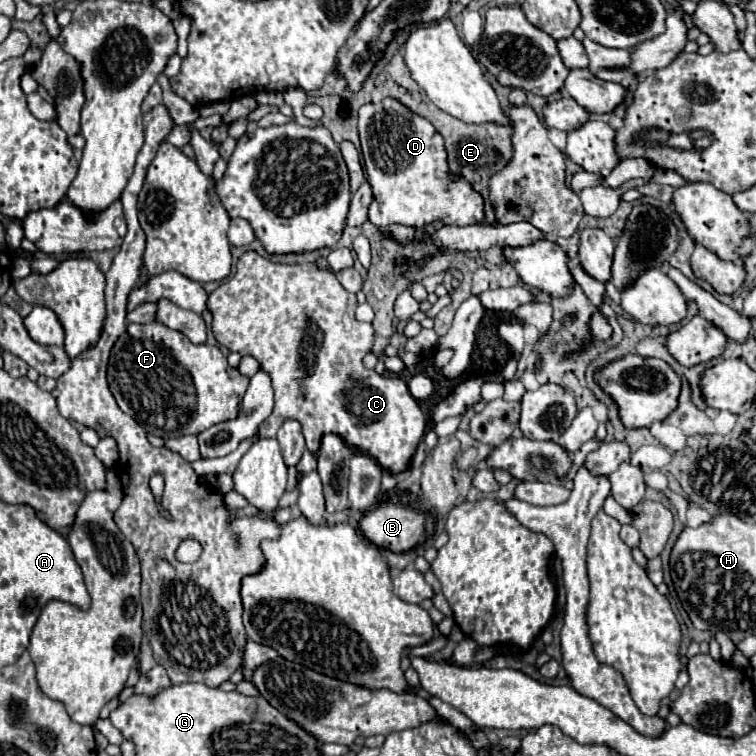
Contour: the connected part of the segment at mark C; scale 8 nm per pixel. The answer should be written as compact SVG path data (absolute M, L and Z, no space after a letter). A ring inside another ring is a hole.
M249 251L239 259L235 277L219 285L209 295L207 305L213 315L215 339L229 351L255 357L259 361L259 371L265 371L273 381L275 409L259 425L259 437L275 437L283 421L295 419L301 425L311 453L319 451L319 443L325 433L335 433L349 447L371 455L391 473L403 473L409 469L415 447L425 433L427 416L419 409L405 381L383 377L363 365L363 357L373 349L375 329L371 323L355 319L355 293L349 293L331 269L321 269L315 263L273 263L255 251ZM345 391L355 391L353 399L345 401Z

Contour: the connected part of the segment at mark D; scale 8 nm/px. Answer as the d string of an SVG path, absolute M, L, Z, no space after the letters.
M387 97L381 103L363 105L359 111L359 137L365 159L365 169L369 183L373 187L373 203L369 207L369 221L376 227L386 227L391 223L403 223L407 227L423 227L431 221L443 221L447 225L471 225L483 219L483 199L465 179L453 179L449 175L447 153L443 147L443 137L435 127L403 107L399 101Z

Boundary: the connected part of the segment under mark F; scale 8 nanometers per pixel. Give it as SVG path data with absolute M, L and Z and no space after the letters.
M151 321L147 325L127 325L127 331L115 341L111 349L107 381L121 411L131 415L147 433L163 439L199 435L211 425L235 419L241 411L241 399L249 385L249 379L227 363L219 347L213 347L209 343L193 345L183 333L173 331L157 321Z

